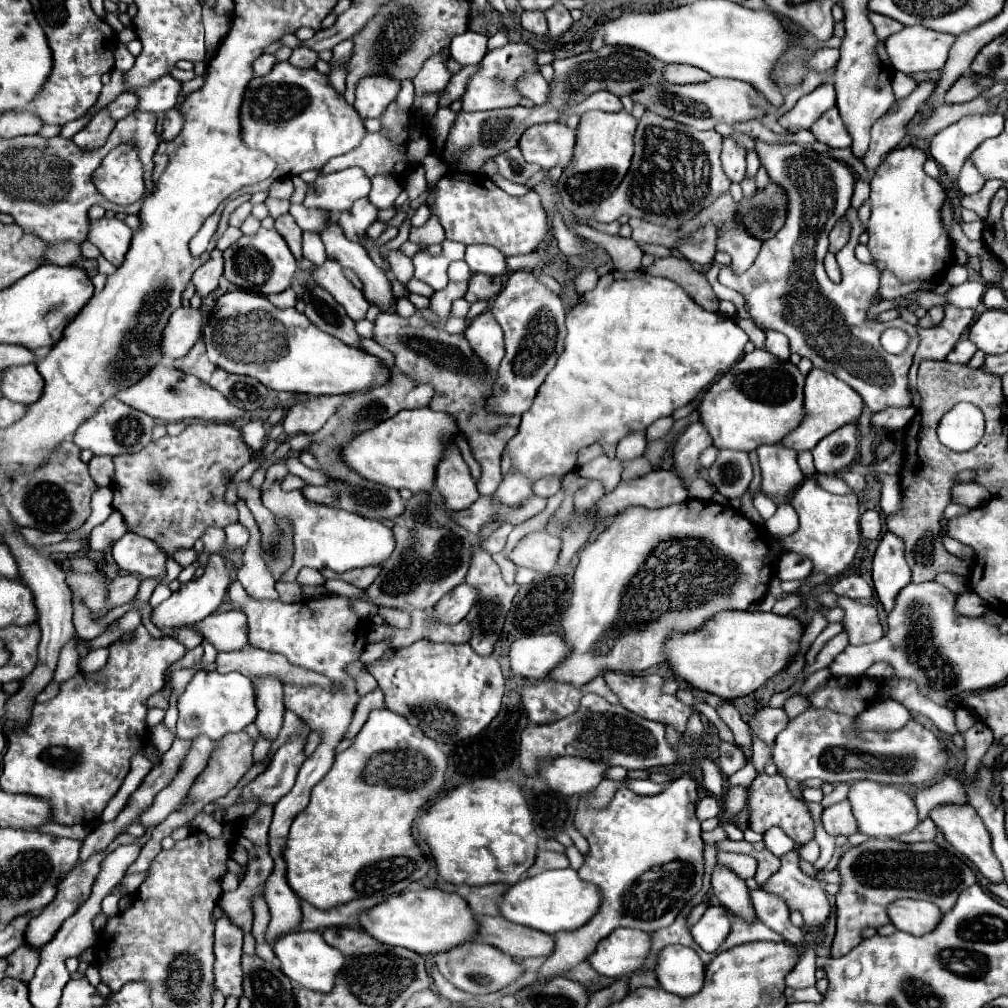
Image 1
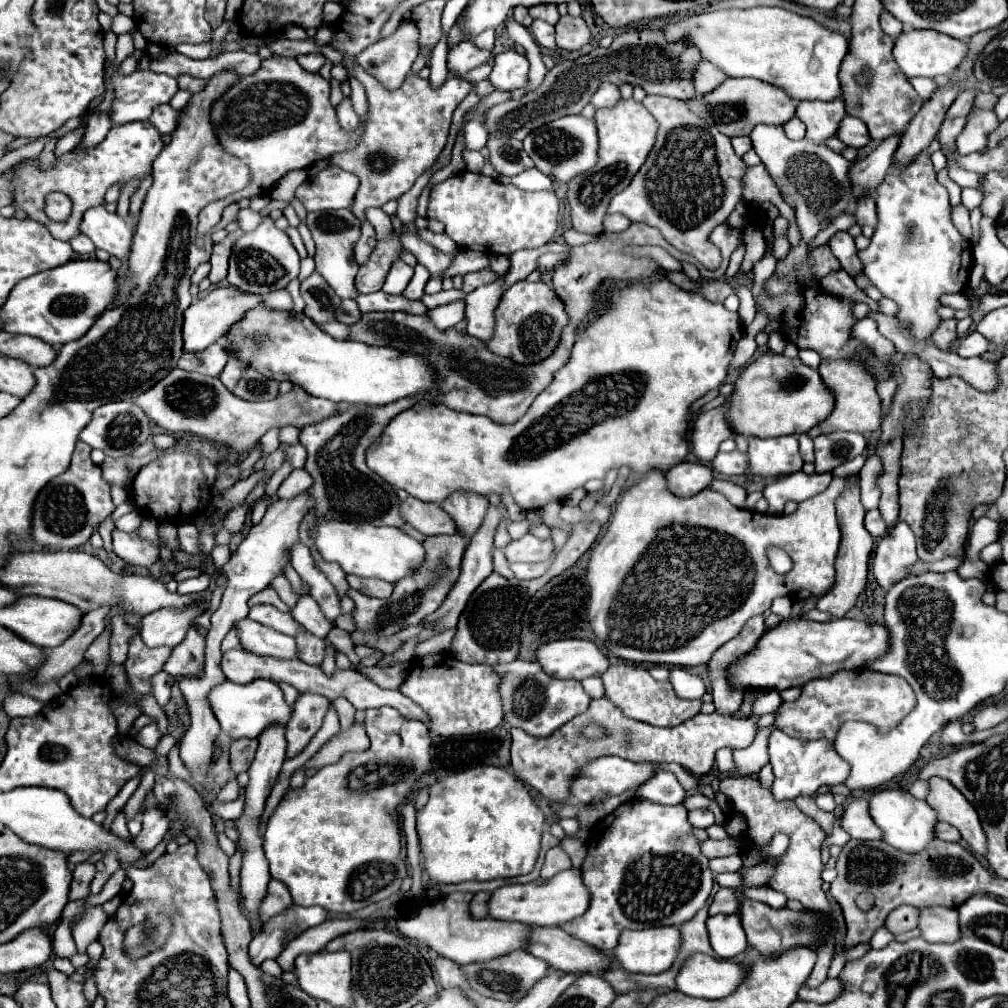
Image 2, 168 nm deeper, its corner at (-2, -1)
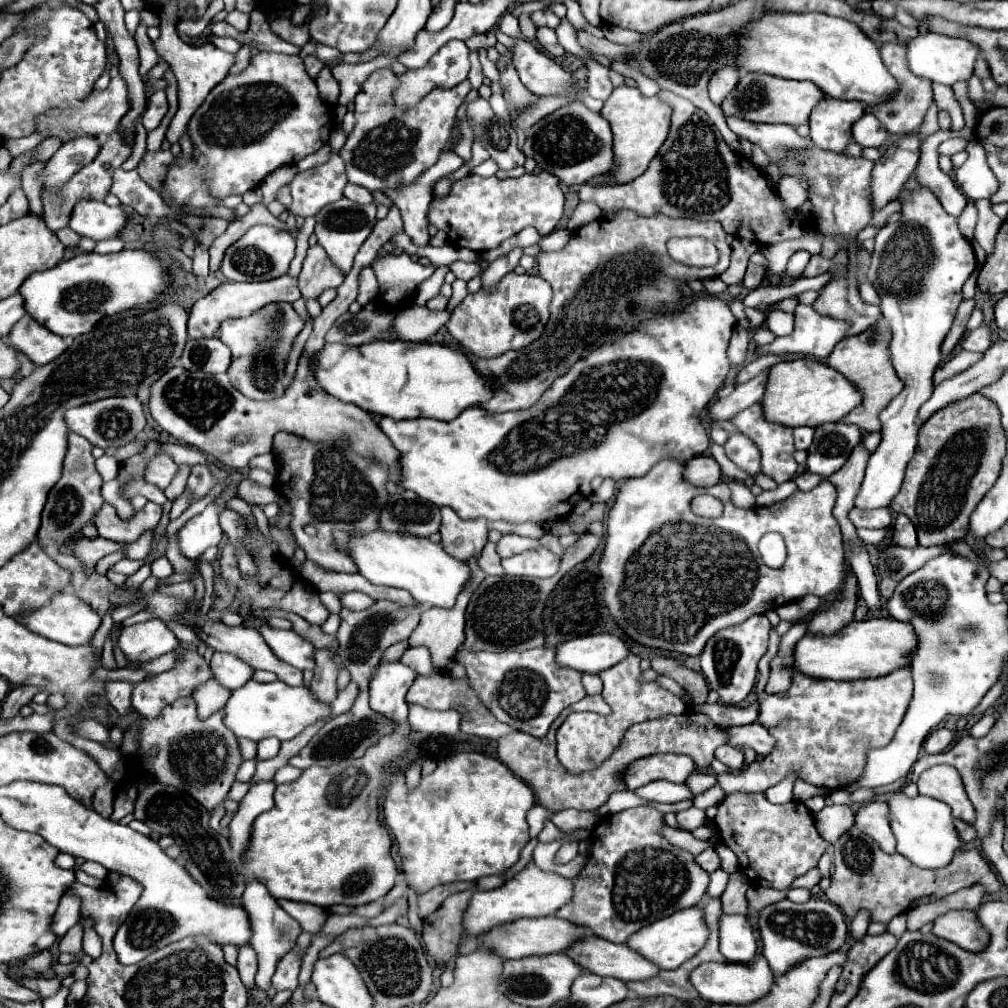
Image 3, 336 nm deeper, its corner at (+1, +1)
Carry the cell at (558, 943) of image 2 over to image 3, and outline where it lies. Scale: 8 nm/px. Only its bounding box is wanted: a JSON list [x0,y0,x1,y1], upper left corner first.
[565,936,661,982]

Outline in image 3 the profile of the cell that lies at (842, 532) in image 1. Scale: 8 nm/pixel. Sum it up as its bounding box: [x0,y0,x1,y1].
[599,458,849,656]

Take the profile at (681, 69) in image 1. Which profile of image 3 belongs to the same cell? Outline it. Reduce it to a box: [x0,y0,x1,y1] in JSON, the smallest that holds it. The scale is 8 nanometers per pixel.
[709,68,739,104]

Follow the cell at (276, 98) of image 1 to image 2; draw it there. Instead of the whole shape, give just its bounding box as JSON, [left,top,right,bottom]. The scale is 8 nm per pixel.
[196,56,364,246]

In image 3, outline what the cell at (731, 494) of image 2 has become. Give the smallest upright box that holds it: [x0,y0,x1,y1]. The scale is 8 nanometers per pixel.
[729,482,755,508]

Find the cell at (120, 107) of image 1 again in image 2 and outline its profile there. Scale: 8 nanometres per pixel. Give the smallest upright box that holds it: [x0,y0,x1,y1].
[80,112,112,148]

